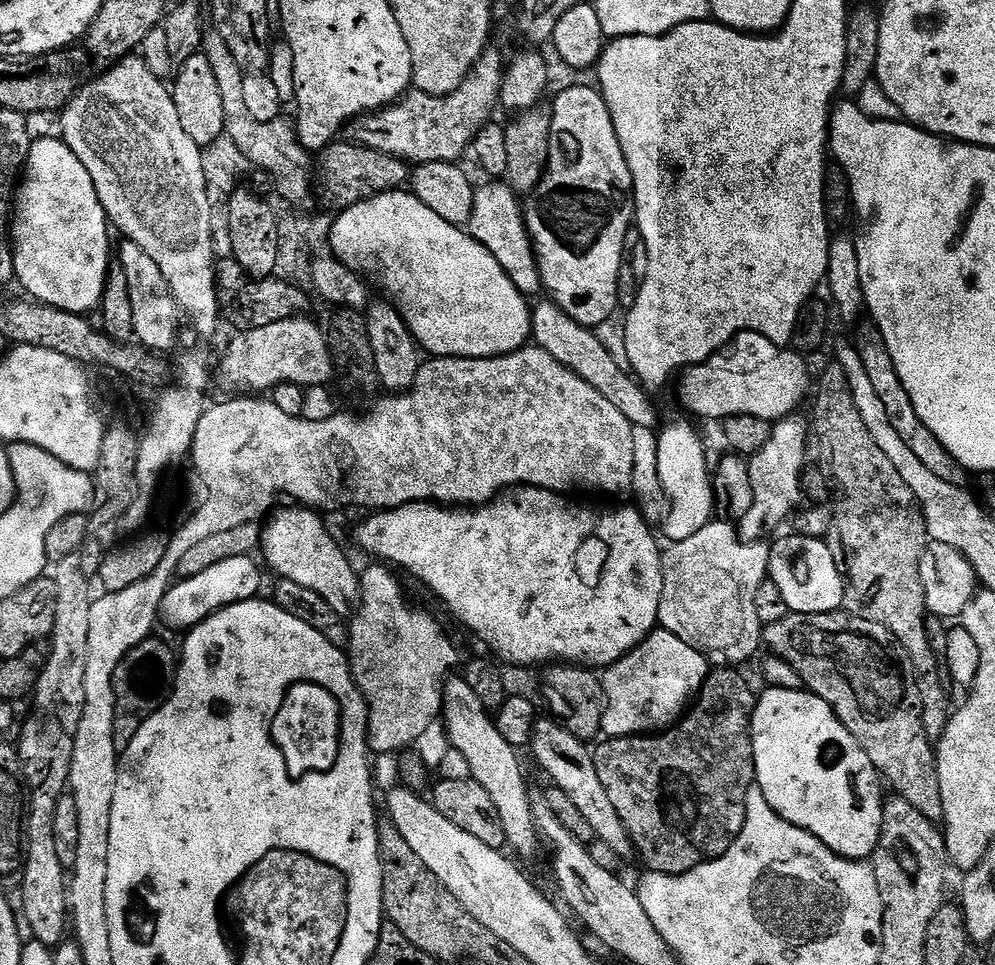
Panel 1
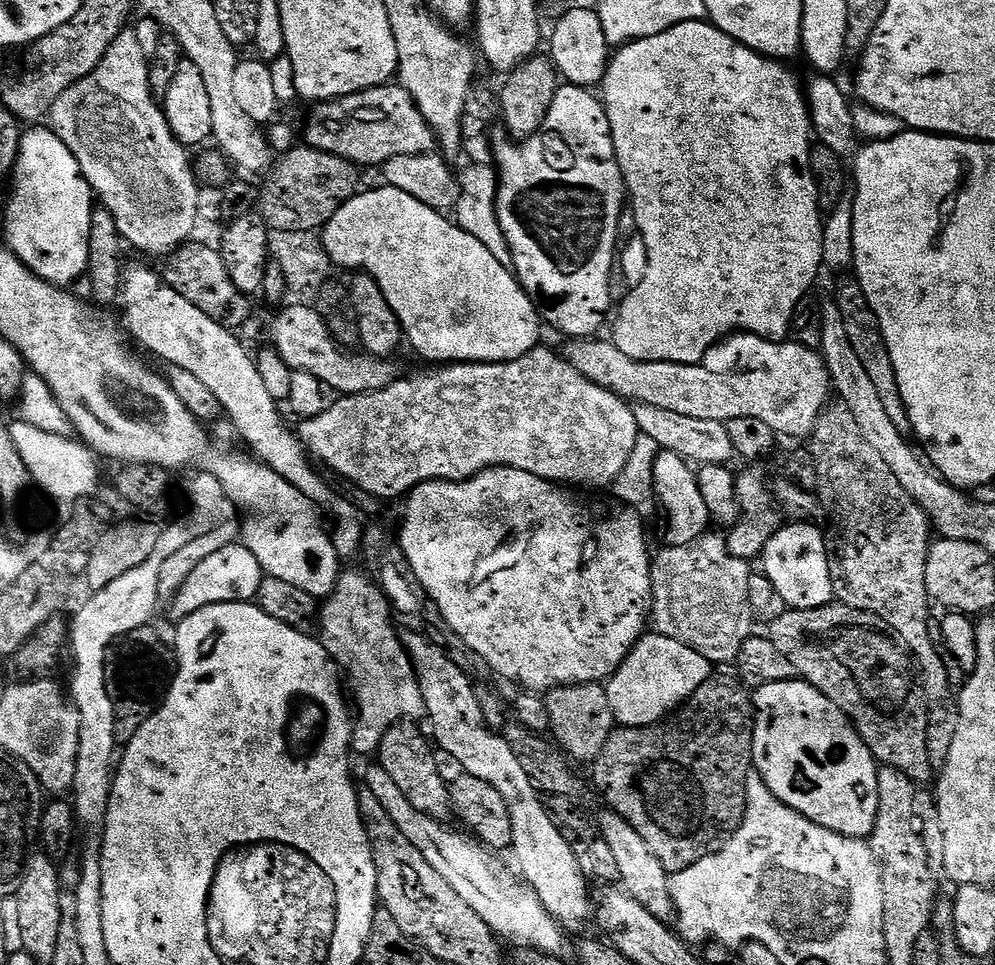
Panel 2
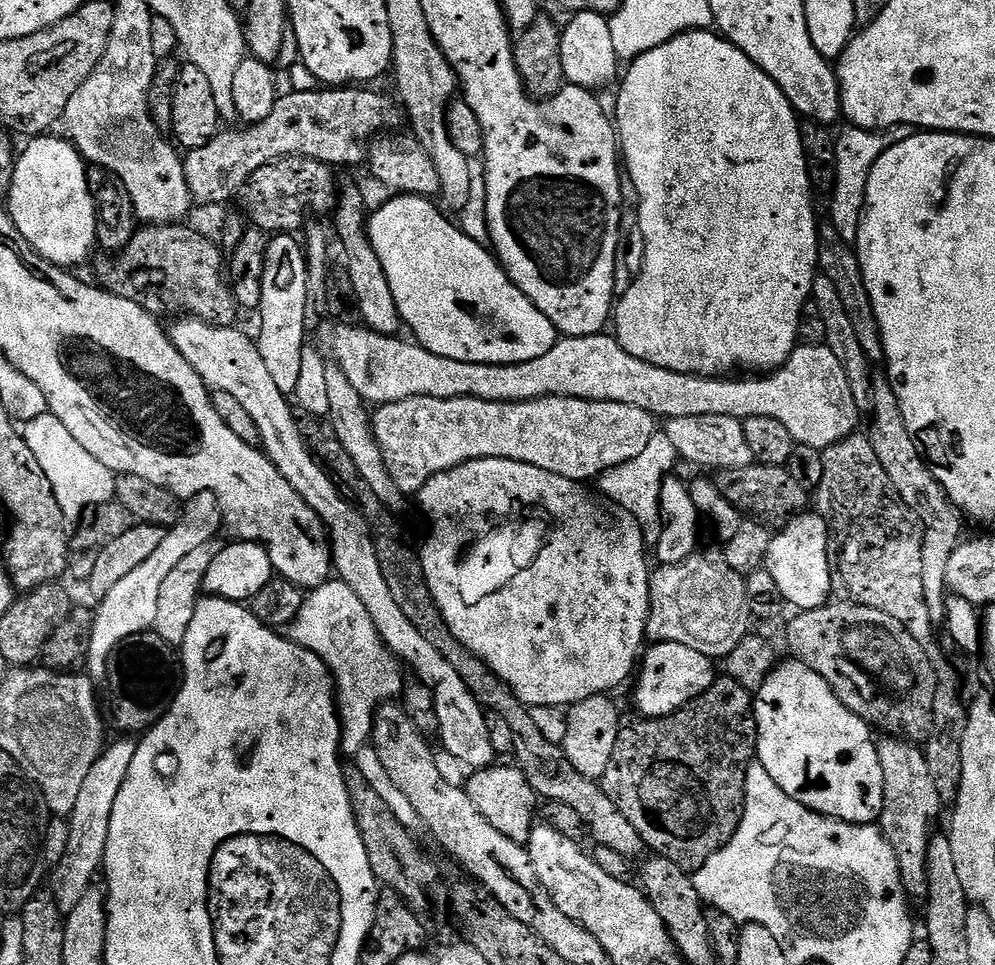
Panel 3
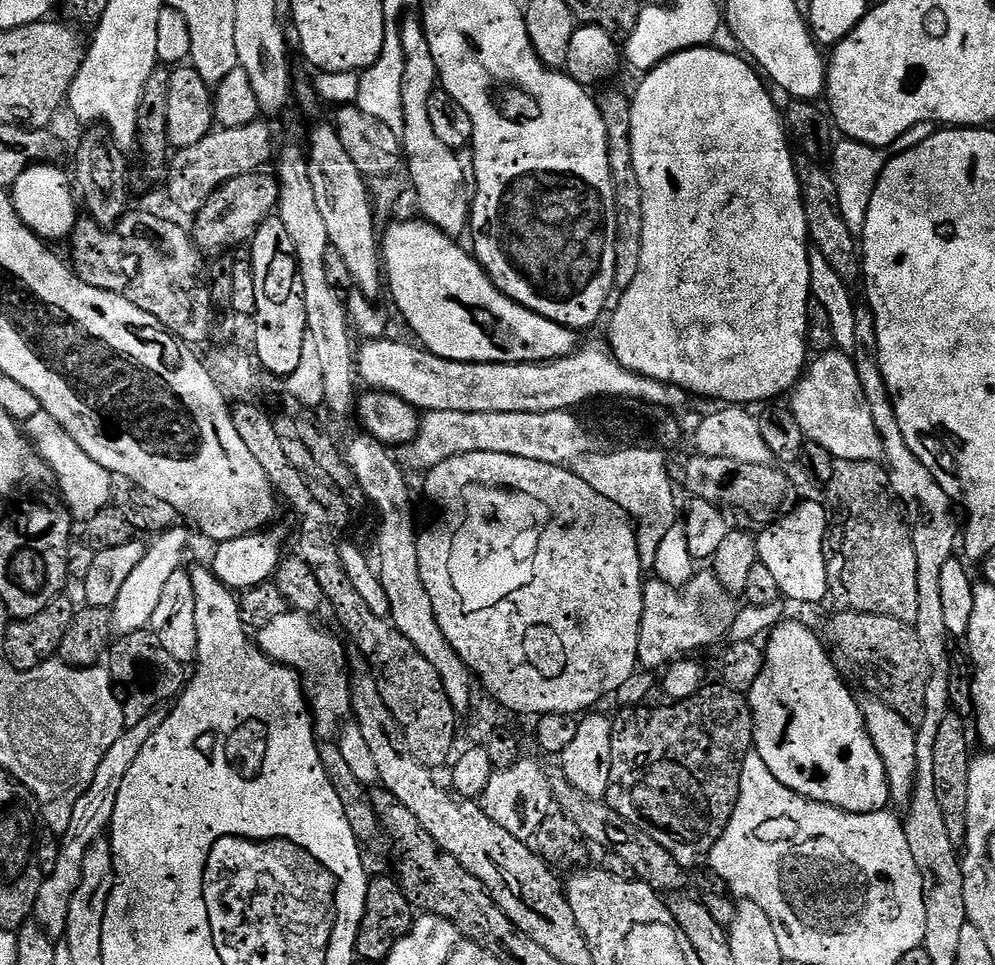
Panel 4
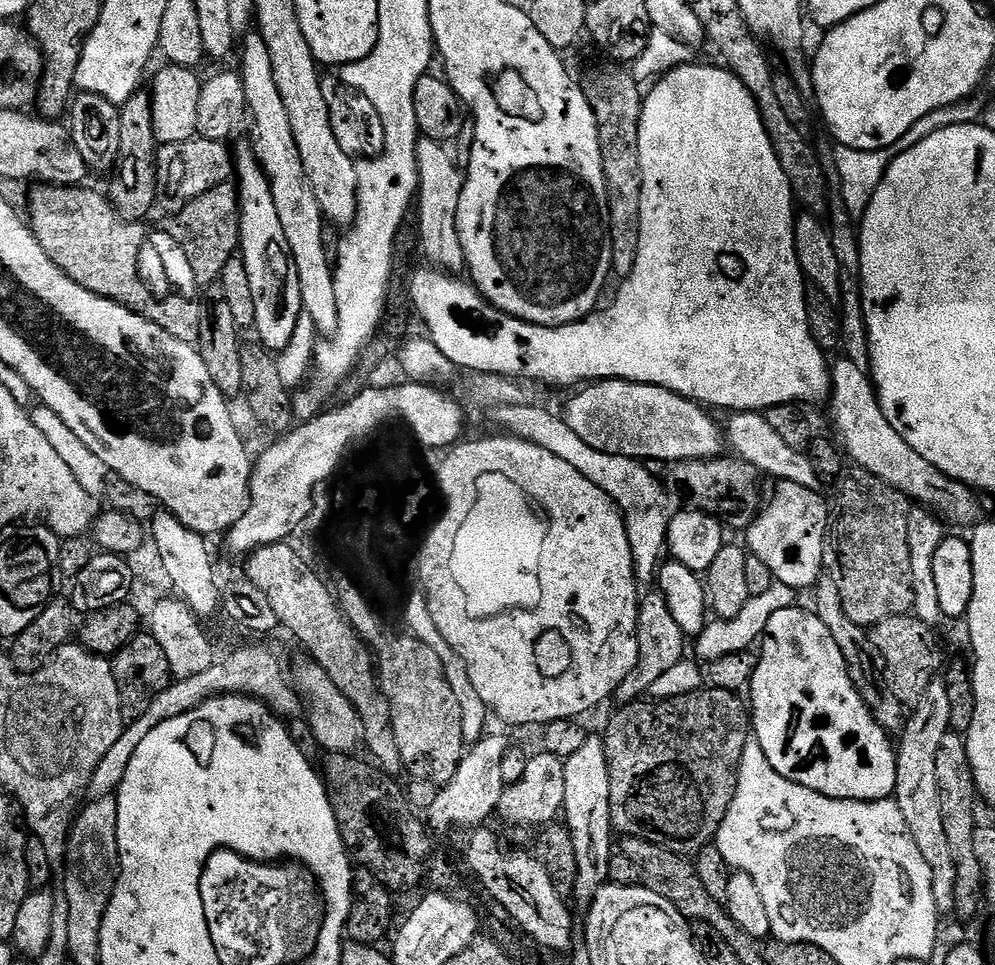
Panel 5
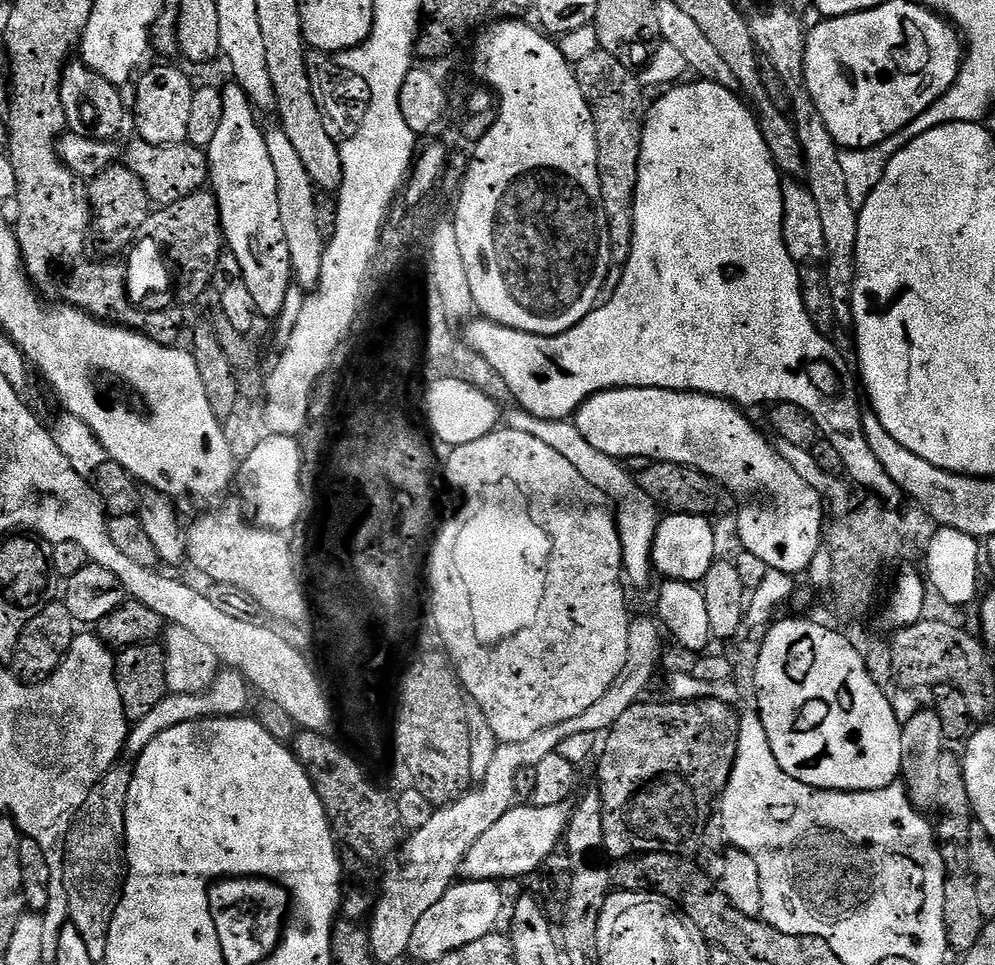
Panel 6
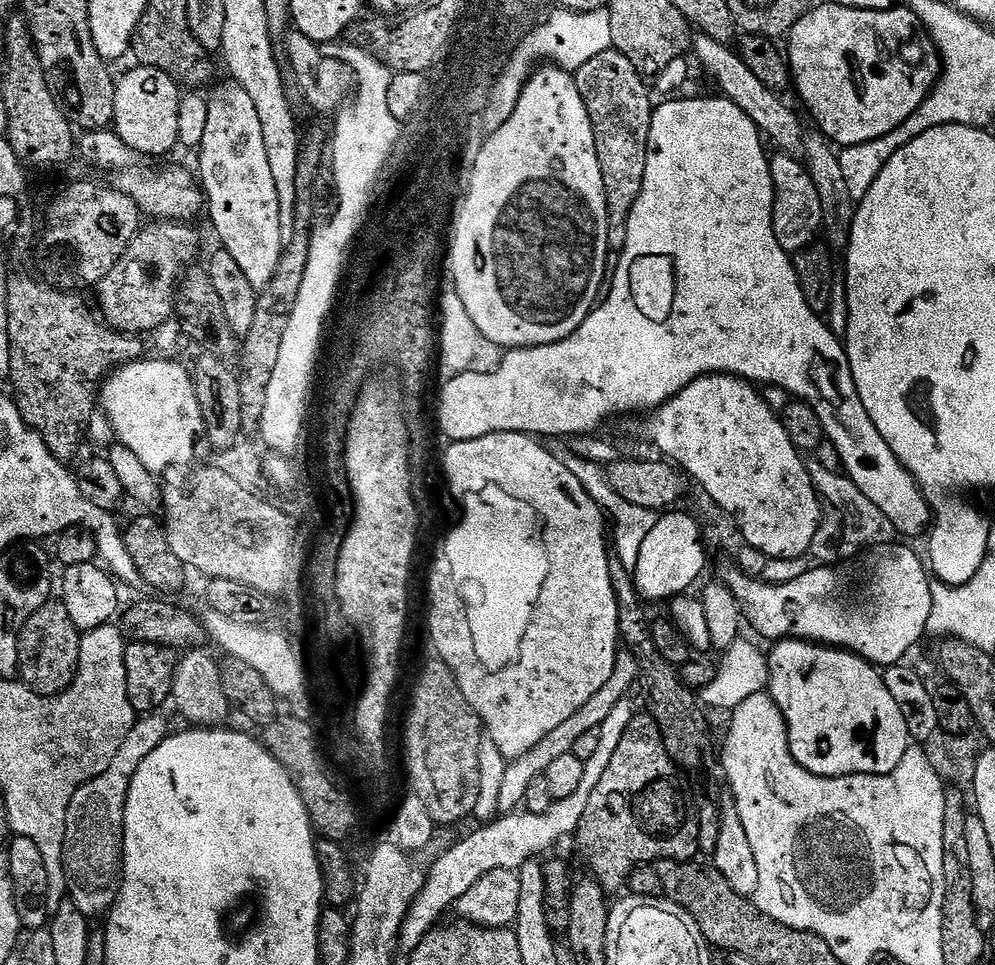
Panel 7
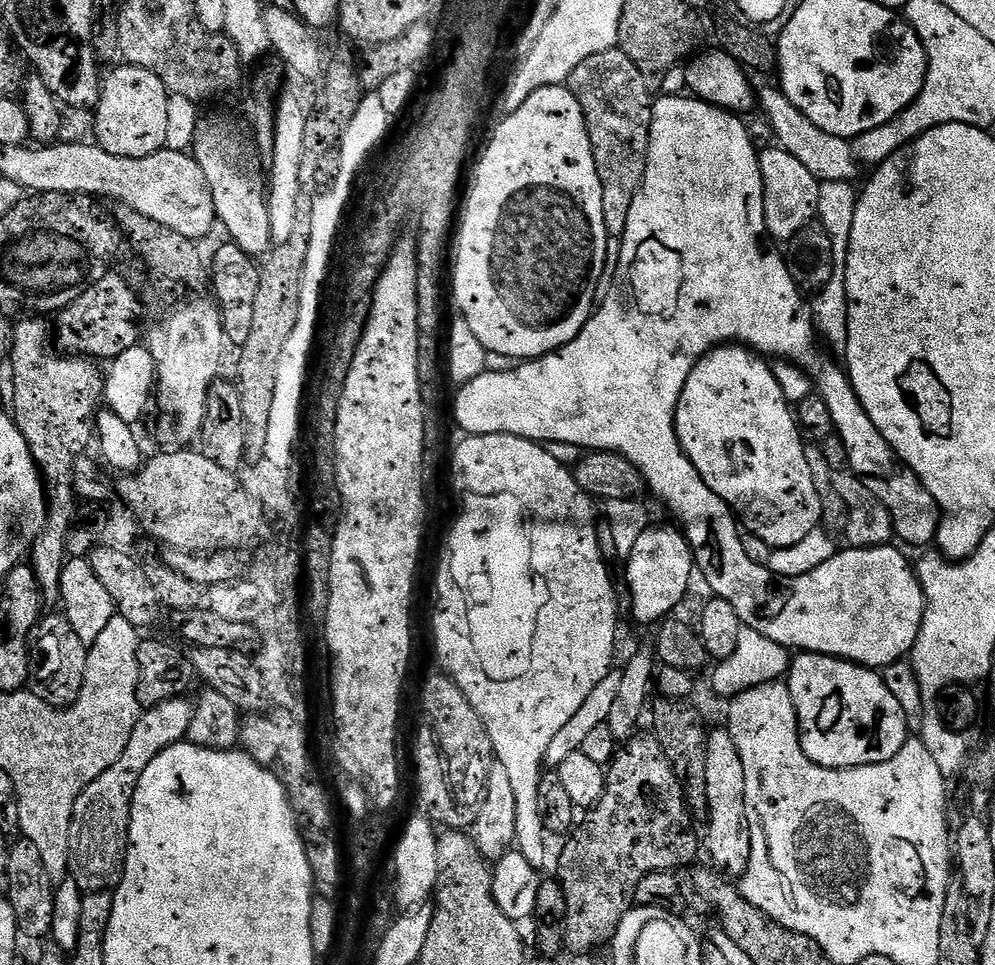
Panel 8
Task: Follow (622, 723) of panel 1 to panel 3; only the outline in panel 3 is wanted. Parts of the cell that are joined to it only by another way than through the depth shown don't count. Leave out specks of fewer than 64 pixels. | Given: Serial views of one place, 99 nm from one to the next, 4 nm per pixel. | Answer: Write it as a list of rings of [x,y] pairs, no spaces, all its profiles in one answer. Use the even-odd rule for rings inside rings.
[[[678,642],[665,644],[653,643],[643,653],[638,664],[636,680],[636,708],[641,717],[655,718],[669,716],[682,706],[698,698],[718,678],[718,668],[714,665],[713,657],[702,654],[690,646],[682,646]],[[652,647],[652,649],[650,649]],[[649,651],[649,652],[648,652]],[[640,672],[640,677],[639,676]]]

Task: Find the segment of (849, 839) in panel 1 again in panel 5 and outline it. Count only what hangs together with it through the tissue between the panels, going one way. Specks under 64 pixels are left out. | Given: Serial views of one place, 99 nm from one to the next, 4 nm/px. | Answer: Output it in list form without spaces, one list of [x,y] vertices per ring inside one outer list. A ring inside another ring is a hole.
[[[793,606],[786,610],[778,610],[770,618],[759,645],[756,669],[752,675],[750,693],[750,728],[754,738],[762,746],[766,758],[770,758],[770,766],[782,774],[790,782],[798,782],[798,786],[806,786],[806,790],[814,790],[818,794],[826,794],[826,798],[838,798],[839,800],[887,800],[896,791],[896,748],[890,741],[889,733],[885,732],[883,726],[870,714],[864,699],[858,694],[854,682],[848,673],[846,658],[842,658],[842,650],[838,650],[838,642],[834,642],[834,634],[826,630],[826,626],[815,614],[815,611],[808,612],[801,606]]]

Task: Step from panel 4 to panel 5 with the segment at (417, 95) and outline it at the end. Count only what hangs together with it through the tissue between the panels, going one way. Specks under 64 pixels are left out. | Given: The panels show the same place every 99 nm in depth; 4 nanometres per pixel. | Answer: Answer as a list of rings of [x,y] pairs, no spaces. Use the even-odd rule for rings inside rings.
[[[420,138],[417,142],[417,173],[420,175],[418,191],[418,206],[420,202],[420,230],[418,229],[418,244],[429,256],[433,265],[456,274],[465,267],[464,251],[462,250],[462,238],[458,234],[458,198],[462,198],[462,186],[464,185],[464,172],[456,164],[453,153],[443,143],[437,140]]]

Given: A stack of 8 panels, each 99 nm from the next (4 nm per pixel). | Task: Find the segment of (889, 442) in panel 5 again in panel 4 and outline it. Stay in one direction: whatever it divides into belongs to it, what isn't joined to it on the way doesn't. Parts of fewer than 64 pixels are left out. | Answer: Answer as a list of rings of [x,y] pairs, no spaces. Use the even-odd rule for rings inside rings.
[[[839,350],[819,353],[805,367],[801,377],[796,381],[796,387],[791,389],[792,404],[790,411],[798,426],[804,431],[805,441],[818,442],[837,460],[875,460],[881,459],[884,447],[880,441],[878,430],[874,426],[874,418],[870,418],[870,408],[866,406],[862,395],[862,382],[858,382],[858,370],[851,355]]]

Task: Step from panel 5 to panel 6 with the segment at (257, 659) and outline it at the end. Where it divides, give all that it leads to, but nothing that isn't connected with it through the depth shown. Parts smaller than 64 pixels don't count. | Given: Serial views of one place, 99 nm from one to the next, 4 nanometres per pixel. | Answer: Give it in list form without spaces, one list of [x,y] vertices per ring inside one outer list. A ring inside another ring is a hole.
[[[224,670],[209,688],[198,694],[174,692],[166,695],[162,698],[162,702],[158,702],[158,706],[154,706],[154,710],[150,710],[150,714],[146,714],[146,718],[135,721],[131,725],[126,745],[127,755],[130,754],[129,757],[132,758],[139,756],[146,750],[146,746],[150,746],[150,742],[154,742],[154,738],[158,738],[158,734],[174,726],[182,726],[182,722],[209,720],[211,716],[243,716],[249,711],[247,708],[252,700],[252,694],[254,694],[254,688],[243,672]]]

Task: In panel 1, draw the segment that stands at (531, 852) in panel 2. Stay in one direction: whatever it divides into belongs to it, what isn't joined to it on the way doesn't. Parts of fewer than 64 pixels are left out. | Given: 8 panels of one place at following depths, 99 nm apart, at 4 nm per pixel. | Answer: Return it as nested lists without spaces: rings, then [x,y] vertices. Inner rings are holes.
[[[462,678],[450,679],[445,679],[442,684],[442,723],[448,732],[448,743],[462,753],[466,762],[470,762],[472,779],[486,790],[486,794],[490,794],[498,810],[498,818],[502,818],[502,830],[506,830],[508,844],[524,852],[532,852],[538,845],[536,824],[532,821],[533,797],[528,796],[528,784],[516,757],[519,756],[517,749],[498,734],[489,709],[484,707],[478,694],[470,690],[468,683]]]

